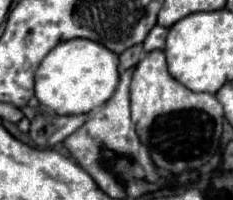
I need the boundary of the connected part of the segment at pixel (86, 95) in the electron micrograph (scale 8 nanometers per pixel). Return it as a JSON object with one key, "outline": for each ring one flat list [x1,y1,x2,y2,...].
{"outline":[[69,39,59,43,43,59,35,73,35,97,59,115,89,113,105,103,119,83,119,57,91,39]]}

